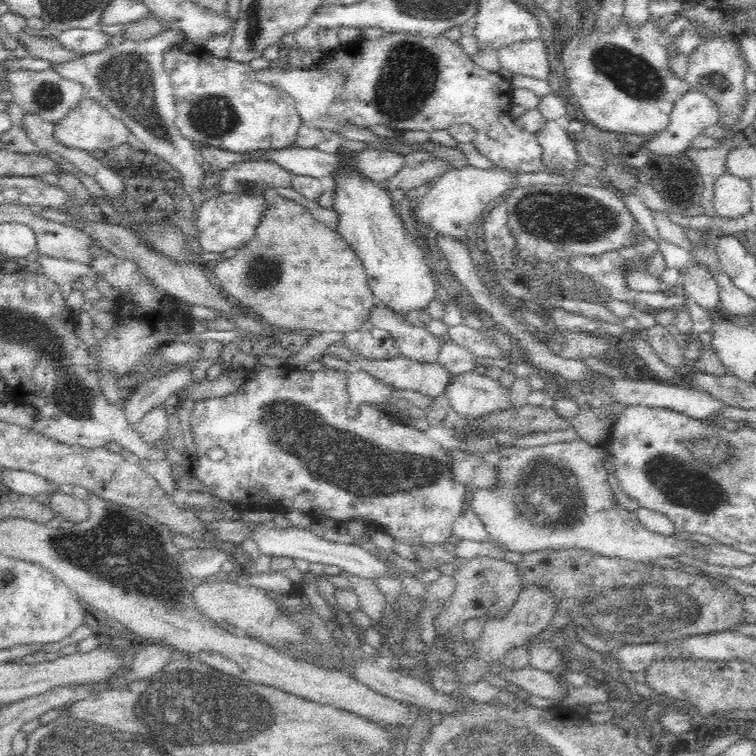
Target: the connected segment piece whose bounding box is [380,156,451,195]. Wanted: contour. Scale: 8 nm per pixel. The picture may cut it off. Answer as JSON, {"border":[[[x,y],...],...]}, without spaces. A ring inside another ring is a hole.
{"border":[[[433,156],[428,160],[424,160],[424,162],[410,161],[404,164],[394,177],[384,183],[380,183],[380,186],[389,195],[395,189],[400,189],[404,192],[412,189],[423,190],[425,185],[441,178],[450,170],[451,167],[448,162]]]}

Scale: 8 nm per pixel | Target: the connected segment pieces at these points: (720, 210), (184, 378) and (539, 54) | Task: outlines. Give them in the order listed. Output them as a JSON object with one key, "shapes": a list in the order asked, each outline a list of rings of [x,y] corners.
{"shapes":[[[[724,174],[716,180],[713,208],[718,219],[740,218],[751,212],[752,190],[748,179]]],[[[176,367],[167,373],[154,377],[137,386],[136,390],[125,402],[125,418],[130,427],[136,428],[140,420],[162,404],[172,403],[182,388],[186,388],[192,382],[194,369],[192,367]]],[[[546,38],[517,42],[497,50],[499,65],[513,75],[547,80],[550,74]]]]}

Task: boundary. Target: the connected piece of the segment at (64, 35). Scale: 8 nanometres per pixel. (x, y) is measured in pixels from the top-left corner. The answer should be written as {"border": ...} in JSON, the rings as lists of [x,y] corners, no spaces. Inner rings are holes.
{"border":[[[100,26],[90,29],[68,29],[57,33],[59,43],[66,50],[76,50],[87,55],[97,53],[106,48],[109,35],[104,33]]]}

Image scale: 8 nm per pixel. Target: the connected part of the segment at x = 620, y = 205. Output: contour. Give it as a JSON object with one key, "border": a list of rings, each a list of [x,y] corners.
{"border":[[[578,184],[517,186],[507,200],[507,221],[520,260],[568,260],[570,256],[596,257],[620,251],[634,242],[637,223],[625,201],[612,191]]]}

